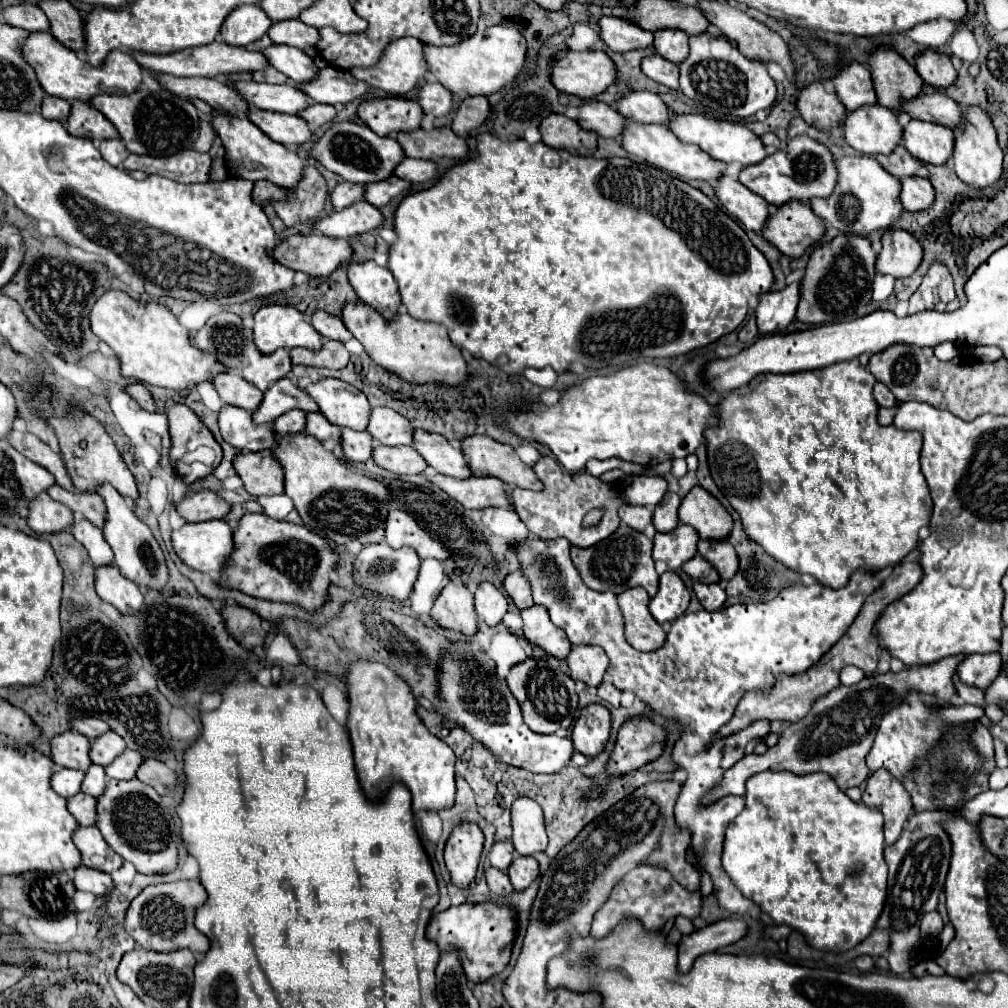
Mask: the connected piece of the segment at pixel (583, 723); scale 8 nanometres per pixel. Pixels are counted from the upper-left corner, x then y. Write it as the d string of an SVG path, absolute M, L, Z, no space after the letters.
M589 704L573 728L573 744L587 758L595 758L605 750L611 736L611 714L603 704Z

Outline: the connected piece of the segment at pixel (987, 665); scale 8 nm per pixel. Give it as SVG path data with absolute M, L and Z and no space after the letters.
M979 654L979 656L967 656L967 660L959 664L957 676L967 686L987 690L995 682L999 672L1001 672L1001 656Z

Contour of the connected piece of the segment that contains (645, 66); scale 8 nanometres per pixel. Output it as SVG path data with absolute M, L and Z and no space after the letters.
M659 54L647 56L641 64L641 70L655 82L671 88L671 90L679 90L679 66L671 64L669 60L663 60Z

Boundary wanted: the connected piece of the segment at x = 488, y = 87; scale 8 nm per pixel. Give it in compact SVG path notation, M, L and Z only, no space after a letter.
M489 26L487 30L475 32L467 40L453 46L425 44L425 56L429 72L453 94L465 92L467 96L489 96L493 92L499 92L521 74L527 58L527 44L523 40L523 34L515 28Z

